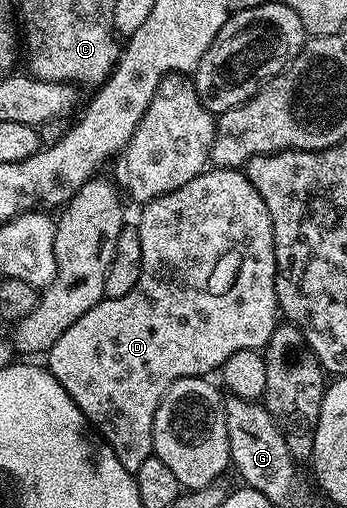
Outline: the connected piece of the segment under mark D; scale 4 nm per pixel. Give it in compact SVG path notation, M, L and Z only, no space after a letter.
M211 167L201 172L192 182L184 182L180 190L172 190L168 194L150 200L141 209L142 217L136 221L136 227L140 234L140 258L142 259L142 273L132 290L115 300L104 298L92 310L88 310L60 338L52 345L49 352L45 353L44 364L50 373L64 386L64 390L80 406L80 410L86 415L86 423L109 444L110 449L120 458L120 466L124 470L137 474L140 466L150 456L154 455L154 419L156 410L164 398L164 394L177 380L183 380L189 376L209 377L209 372L217 373L222 363L236 350L265 349L266 343L272 338L275 328L280 323L280 309L278 307L278 295L276 294L276 254L274 253L274 231L272 230L272 218L268 214L268 206L264 206L264 198L252 186L252 182L246 177L245 171L237 168Z

